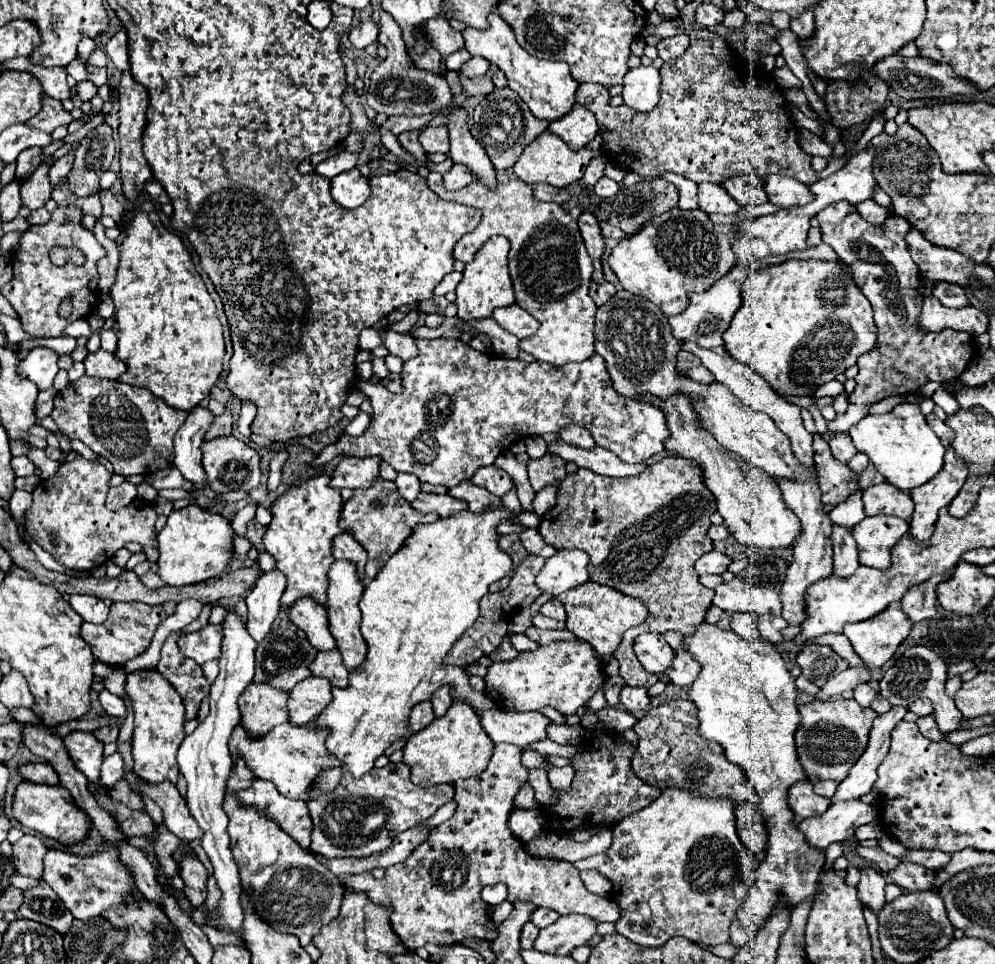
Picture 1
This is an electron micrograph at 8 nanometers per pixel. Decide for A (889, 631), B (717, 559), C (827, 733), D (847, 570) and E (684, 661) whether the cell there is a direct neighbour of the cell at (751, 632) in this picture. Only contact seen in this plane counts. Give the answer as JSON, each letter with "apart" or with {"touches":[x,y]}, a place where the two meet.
{"A":"apart","B":"apart","C":"apart","D":"apart","E":"apart"}

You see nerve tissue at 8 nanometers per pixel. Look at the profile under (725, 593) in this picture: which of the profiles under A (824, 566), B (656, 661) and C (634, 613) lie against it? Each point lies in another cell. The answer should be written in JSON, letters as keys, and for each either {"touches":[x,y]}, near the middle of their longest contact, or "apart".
{"A":{"touches":[781,590]},"B":"apart","C":"apart"}

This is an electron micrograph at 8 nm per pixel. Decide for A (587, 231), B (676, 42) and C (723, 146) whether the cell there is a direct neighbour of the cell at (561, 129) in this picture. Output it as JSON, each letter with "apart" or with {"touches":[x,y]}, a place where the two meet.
{"A":"apart","B":"apart","C":{"touches":[590,112]}}

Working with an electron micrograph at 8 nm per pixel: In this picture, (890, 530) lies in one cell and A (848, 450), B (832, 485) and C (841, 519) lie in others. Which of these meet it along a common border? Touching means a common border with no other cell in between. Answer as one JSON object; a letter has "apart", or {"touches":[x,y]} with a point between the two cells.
{"A":"apart","B":"apart","C":{"touches":[859,522]}}

